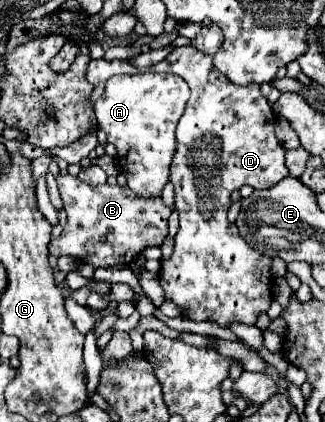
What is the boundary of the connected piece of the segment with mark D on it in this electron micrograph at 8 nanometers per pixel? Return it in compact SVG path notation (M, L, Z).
M192 45L174 47L172 53L160 63L148 67L146 71L168 71L178 73L186 83L190 83L192 97L184 115L176 127L176 153L170 165L170 183L176 193L176 211L180 215L180 229L174 237L174 253L168 259L162 259L162 267L158 273L160 285L164 289L164 297L174 301L186 317L194 321L216 321L222 327L228 327L232 321L254 325L256 315L268 311L272 293L272 277L270 277L270 257L254 251L238 233L236 225L226 219L226 211L230 207L232 191L242 185L250 185L254 189L266 189L276 185L280 179L288 175L288 167L284 163L284 147L278 143L274 135L274 111L270 103L262 97L260 85L234 85L224 73L214 67L212 55L198 53Z

